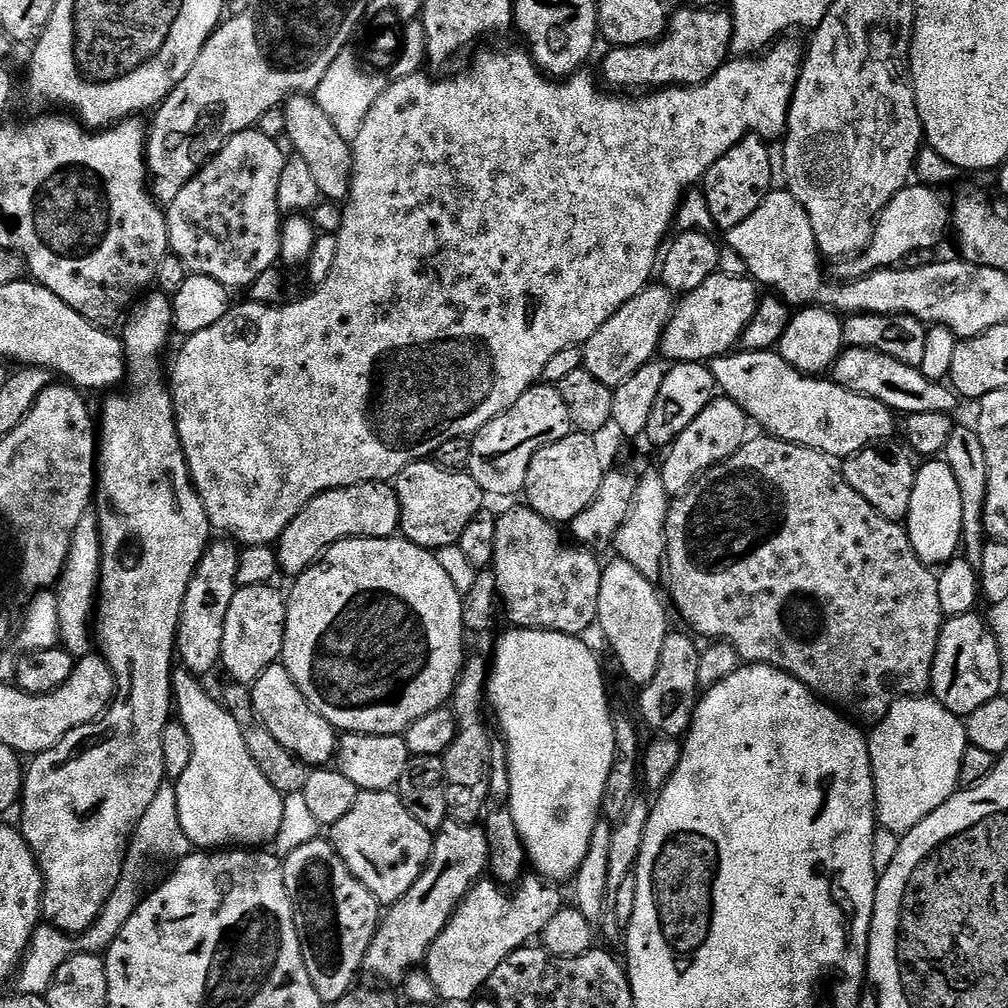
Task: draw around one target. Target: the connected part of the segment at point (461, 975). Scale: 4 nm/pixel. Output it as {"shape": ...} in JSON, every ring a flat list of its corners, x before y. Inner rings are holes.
{"shape":[[539,874,525,875,515,885,512,900,505,889,491,878,481,878,464,895,464,901,456,908,450,922,438,934,430,946,426,971,434,982,437,997,443,1000,468,1000,477,995,480,987,487,985,492,976,506,962,506,958,518,948,541,935,545,926,562,907,560,892,555,883]]}

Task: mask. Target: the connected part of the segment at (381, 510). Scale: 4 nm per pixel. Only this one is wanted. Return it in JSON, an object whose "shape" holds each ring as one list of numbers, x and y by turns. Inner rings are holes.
{"shape":[[391,483,355,484,323,492,314,497,280,535,275,549,281,573,289,578,298,577,339,540,387,540,397,535,399,526,400,507]]}

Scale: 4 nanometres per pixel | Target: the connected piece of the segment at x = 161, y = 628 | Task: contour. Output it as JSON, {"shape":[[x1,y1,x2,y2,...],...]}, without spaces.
{"shape":[[159,290,153,292,153,296,145,295,131,309,130,316,133,316,133,320,125,326,124,332,122,331,124,355,130,365,132,385,129,386,128,392,116,390,109,395,113,396,104,404,104,417,99,417,98,420,98,504,100,500,98,511,100,513,102,562,100,563,98,615,94,620,94,628,98,633,99,651,104,659,108,661,109,666,112,667,112,672,116,676,114,699,108,705,107,712,99,720,93,720,91,724,86,726,78,726,70,734,66,734,66,738,62,738,62,742,58,742,58,746,54,746,35,757,27,765,24,773,24,795,22,797,24,813,20,816,18,827,24,833,24,840,36,855,36,861,40,863,40,872,44,875,44,911,42,916,51,927,58,928,60,931,69,934,87,932,92,927,92,923,100,917,100,911,106,906,110,894,114,894,118,882,124,877,126,871,124,859,130,856,130,841,136,831,138,822,144,817,146,810,150,810,150,802,154,802,154,794,158,794,160,787,166,783,164,763,162,762,162,730,166,730,169,719,174,712,174,693,172,690,174,665,172,665,172,660,174,664,176,631,180,625,182,602,186,598,186,590,196,576,198,566,204,557,204,551,208,549,209,543,214,536,212,523,208,520,208,511,205,510,202,498,196,493,195,486,192,485,192,475,182,450,182,442,176,425,176,411,172,405,172,394,169,385,165,381,164,384,160,381,160,355,163,354,164,347,168,344,168,331,171,333,174,328,172,323,172,302,165,293]]}

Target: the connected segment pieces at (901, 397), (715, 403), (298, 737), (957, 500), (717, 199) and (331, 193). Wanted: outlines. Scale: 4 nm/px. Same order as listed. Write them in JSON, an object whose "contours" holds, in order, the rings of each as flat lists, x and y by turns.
{"contours":[[[845,347,832,365,830,376,846,390,874,398,896,414,952,414,958,403,956,393,947,383,926,378,919,368,912,368,881,352,873,352,871,348]],[[713,398,708,403,706,410,678,434,678,438,667,449,668,457,664,465,658,468,662,478,662,486,668,491,669,497,675,498,703,474,708,468,720,464,726,458,730,458,741,448,744,441,749,439,750,421,744,409,739,408,733,400,727,398]],[[283,663,270,665,256,679,256,683,251,685,251,690,256,715,264,723,266,730,270,730,270,734,274,734,274,738,278,738,282,746,286,746,286,750,293,752,309,766,328,766,333,763,338,747,337,729,326,722,322,714,312,709,302,690,298,690,294,678,290,678,290,674,284,669]],[[932,458,917,467,906,527,910,542,923,564,943,566,961,551,962,494,954,479,954,470,950,470,943,459]],[[745,136,730,150,726,150,726,154,722,154,722,158,718,158,718,162,714,162,714,166,710,166,710,170,704,176,702,191,708,207,707,219,713,220,721,230,727,230,746,222,746,218,750,218,750,214,754,214,754,210,758,210,758,206,762,206,769,192,773,191,772,156,768,153,768,148,769,145,759,136]],[[308,94,289,96,282,105,284,112,283,131,290,138,295,155,301,156,316,180,321,197,328,202,347,201,352,185,352,145,338,134,334,122,326,118,326,110,318,106]]]}

